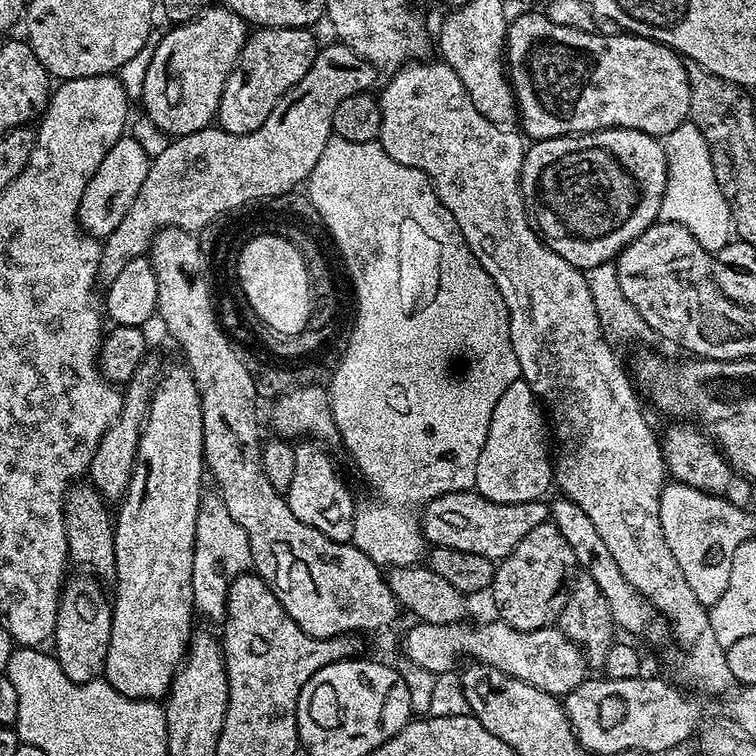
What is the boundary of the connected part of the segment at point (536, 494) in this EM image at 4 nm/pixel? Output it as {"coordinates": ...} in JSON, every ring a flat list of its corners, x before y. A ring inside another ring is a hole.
{"coordinates":[[521,378,506,386,506,394,502,394,498,406,494,406,486,446,482,446,482,454,478,454,475,491,495,504,529,504,531,500,547,497,548,487,551,489,553,484,554,448,550,443,550,420,545,405]]}

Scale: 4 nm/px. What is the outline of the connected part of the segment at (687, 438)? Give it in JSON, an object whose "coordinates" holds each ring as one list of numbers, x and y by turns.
{"coordinates":[[695,423,673,424,676,425,666,429,664,436,662,432,662,451,667,475,675,483,697,488,712,496,723,496,731,504,747,505,753,485,725,460,719,447]]}

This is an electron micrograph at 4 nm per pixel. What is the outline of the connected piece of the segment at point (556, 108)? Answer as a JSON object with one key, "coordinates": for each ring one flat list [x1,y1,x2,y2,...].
{"coordinates":[[543,11,524,12,508,26,506,70,513,85,519,86,523,82,524,68,528,71,532,92,519,93,519,111,536,112,540,108,541,114,548,116,548,128,540,128,536,120,529,122,527,135,532,135,533,141,581,132,600,132,603,128,629,128,645,132,647,136,666,138,688,120,690,82,686,63,679,52,659,44,657,40,631,34,606,36,600,30,583,32,550,22]]}

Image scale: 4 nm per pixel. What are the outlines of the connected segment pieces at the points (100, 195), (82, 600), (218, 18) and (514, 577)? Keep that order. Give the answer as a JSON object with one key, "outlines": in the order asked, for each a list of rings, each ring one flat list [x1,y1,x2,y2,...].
{"outlines":[[[131,134,121,136,120,141,102,158,94,178,86,186,80,203,78,217,83,231,89,236,106,238,126,218,126,210,134,206,140,198,142,182,146,182,146,174,150,163,150,152,147,152]],[[91,574,69,575,60,594,60,605,56,611,54,633,54,655,62,670,74,682,85,684,101,679,108,667,108,647,112,633,114,608,110,596,100,589,101,581]],[[209,6,193,20,169,29,152,49,142,103,149,122,168,138,175,138,194,134,217,119,222,90,236,69,236,60,250,28,237,12,223,6]],[[551,522,534,526,509,556,496,564,490,595,500,611,499,619,523,632,553,627,566,606,570,585,577,572,574,550,562,536,562,530]]]}

